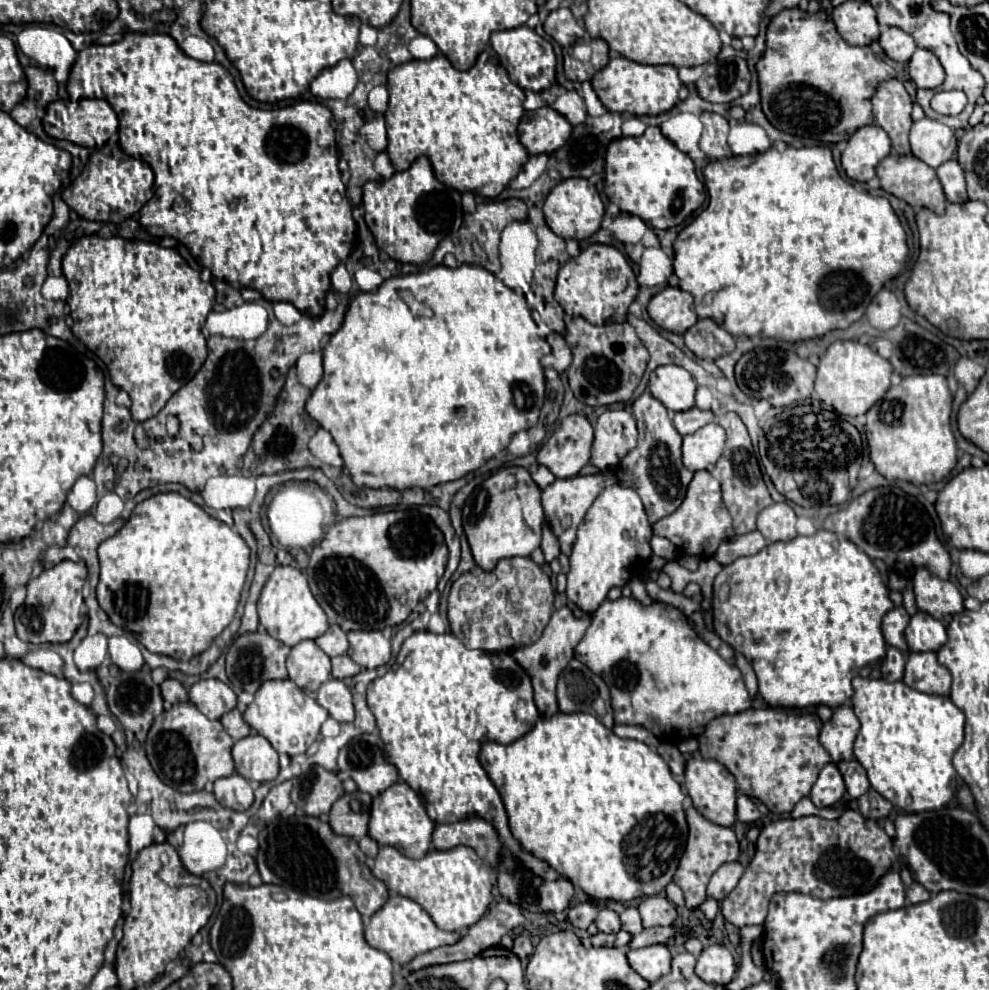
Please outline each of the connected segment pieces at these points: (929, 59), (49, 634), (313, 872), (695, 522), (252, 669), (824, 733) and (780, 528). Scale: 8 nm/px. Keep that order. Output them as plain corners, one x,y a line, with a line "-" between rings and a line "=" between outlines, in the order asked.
917,48
909,60
909,76
917,88
937,88
945,80
945,70
931,50
=
63,560
51,570
43,570
37,578
27,582
27,600
15,612
15,628
19,638
31,644
63,644
69,642
81,624
83,584
87,580
87,566
83,562
=
301,812
291,818
275,818
265,826
265,838
255,860
263,882
289,886
321,900
345,894
355,902
361,916
371,916
387,900
387,886
371,874
357,842
349,836
337,836
323,818
=
709,470
695,472
695,476
689,484
687,496
685,496
683,504
679,506
679,510
675,510
671,516
655,522
653,534
669,538
677,546
679,552
693,554
699,558
711,558
723,540
729,540
735,536
733,518
731,518
727,506
723,504
721,484
711,476
=
265,630
251,632
251,634
241,634
235,638
233,646
227,652
227,678
229,682
235,682
233,686
245,692
255,694
257,688
267,682
267,680
277,680
277,678
287,678
285,670
285,658
291,652
283,642
271,638
=
839,706
831,720
827,720
821,728
819,742
829,752
831,760
837,764
841,760
853,758
853,742
861,724
851,706
=
771,504
757,516
757,530
769,542
791,540
797,536
795,520
797,516
789,504

